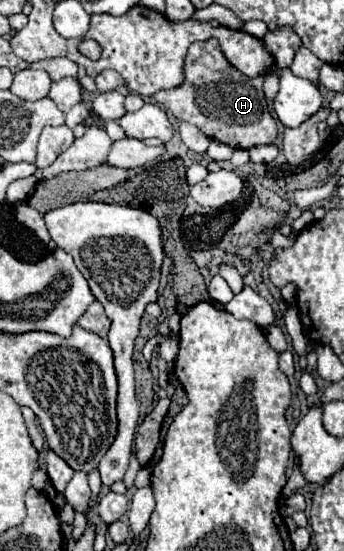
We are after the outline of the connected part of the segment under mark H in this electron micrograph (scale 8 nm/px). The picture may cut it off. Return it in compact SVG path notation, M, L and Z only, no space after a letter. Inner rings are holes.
M211 37L209 41L195 41L189 47L185 57L185 81L179 87L157 91L151 99L165 105L177 119L197 125L209 139L237 149L251 149L255 145L273 143L277 137L277 123L263 95L263 81L271 73L275 73L275 65L255 79L245 77L239 69L229 65L219 41Z

